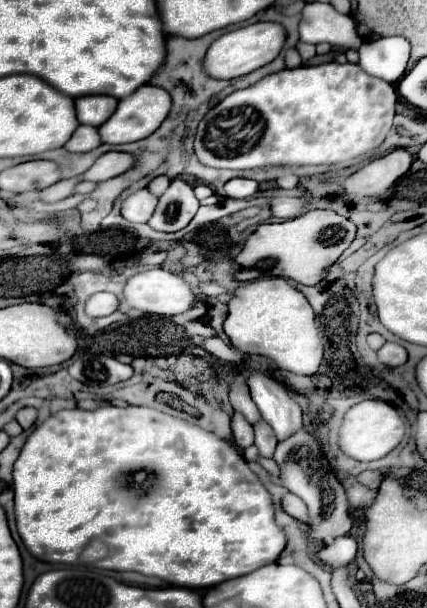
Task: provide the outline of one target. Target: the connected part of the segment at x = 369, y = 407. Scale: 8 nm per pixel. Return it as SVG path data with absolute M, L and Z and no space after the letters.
M370 399L370 401L356 403L344 415L338 443L340 443L340 449L352 459L376 461L376 459L382 459L384 455L388 455L392 449L398 447L398 443L404 437L404 431L406 431L404 419L390 403L380 401L380 399Z

